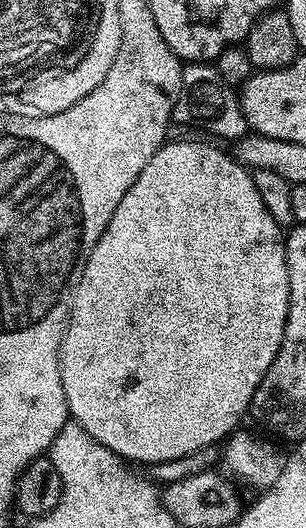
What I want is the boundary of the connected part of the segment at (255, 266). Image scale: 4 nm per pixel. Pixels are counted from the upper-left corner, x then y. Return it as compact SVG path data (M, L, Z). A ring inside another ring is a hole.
M180 139L177 143L168 141L159 147L154 157L150 157L146 169L138 173L134 185L126 189L126 197L118 201L114 217L110 217L102 237L98 237L84 272L72 291L68 326L64 328L64 340L60 342L60 376L71 422L82 425L94 441L102 441L106 449L133 464L174 461L174 457L186 457L186 453L227 440L241 426L240 418L249 414L254 389L258 389L266 369L270 369L282 345L290 301L290 277L284 252L286 235L274 217L270 217L266 205L262 205L262 196L254 186L252 171L229 152L228 155L222 148L199 143L196 139Z

